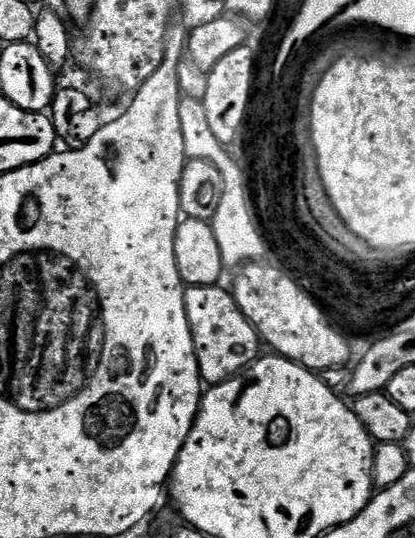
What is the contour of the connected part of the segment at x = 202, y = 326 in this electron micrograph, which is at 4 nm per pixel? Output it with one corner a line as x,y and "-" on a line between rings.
220,284
190,285
185,290
187,323
191,327
191,339
195,343
195,359
199,363
201,380
209,387
223,383
248,369
263,349
261,338
247,315
243,315
232,292
228,288
221,288

